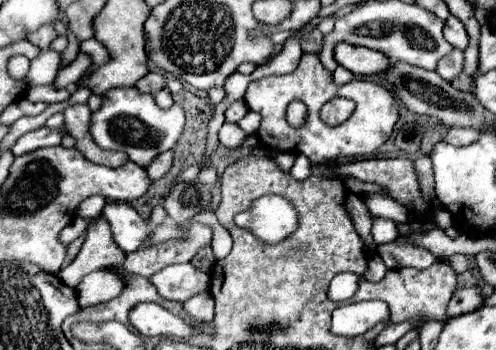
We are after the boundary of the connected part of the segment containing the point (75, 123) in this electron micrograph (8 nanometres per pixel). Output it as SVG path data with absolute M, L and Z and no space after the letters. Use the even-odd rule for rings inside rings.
M74 104L72 108L66 108L65 127L68 128L70 136L76 138L76 148L94 164L102 166L120 166L128 160L124 152L112 152L112 150L102 150L92 142L90 136L91 111L86 104Z

